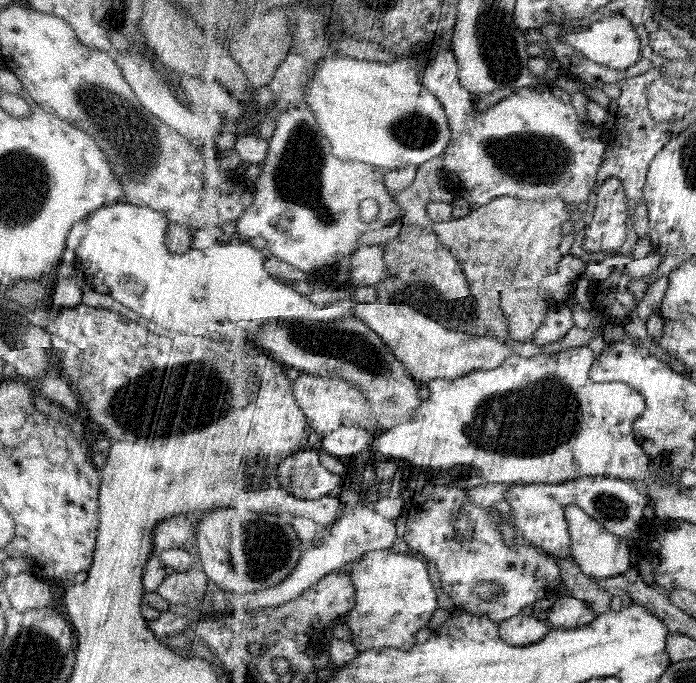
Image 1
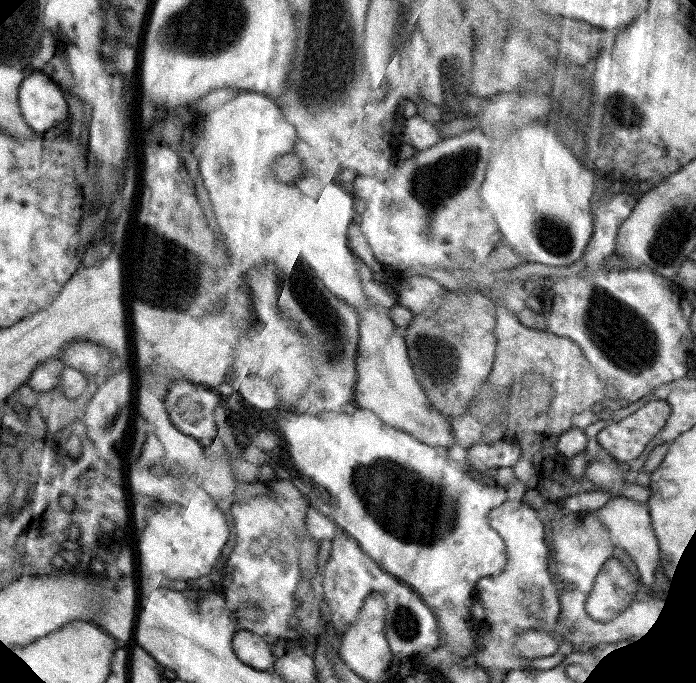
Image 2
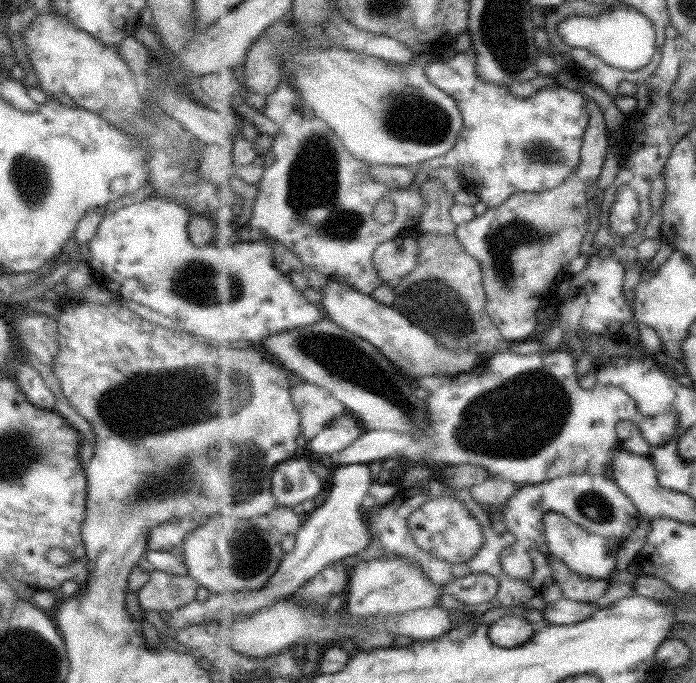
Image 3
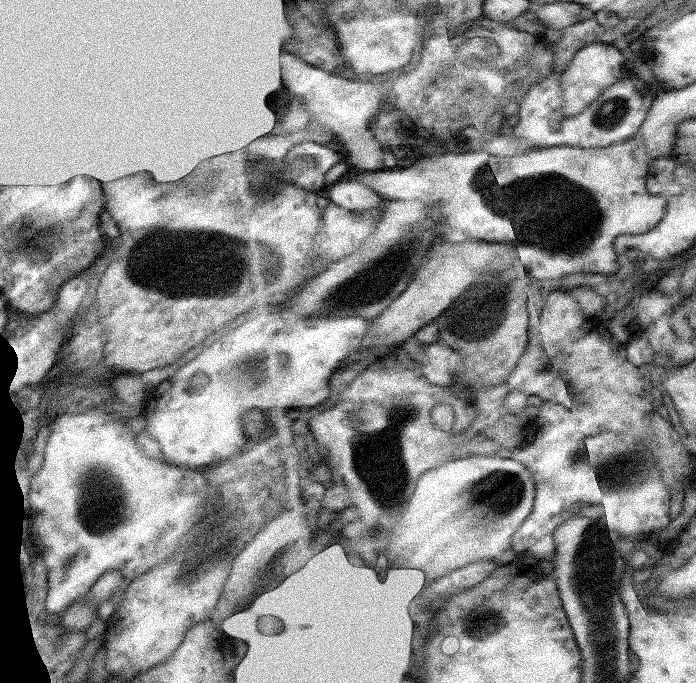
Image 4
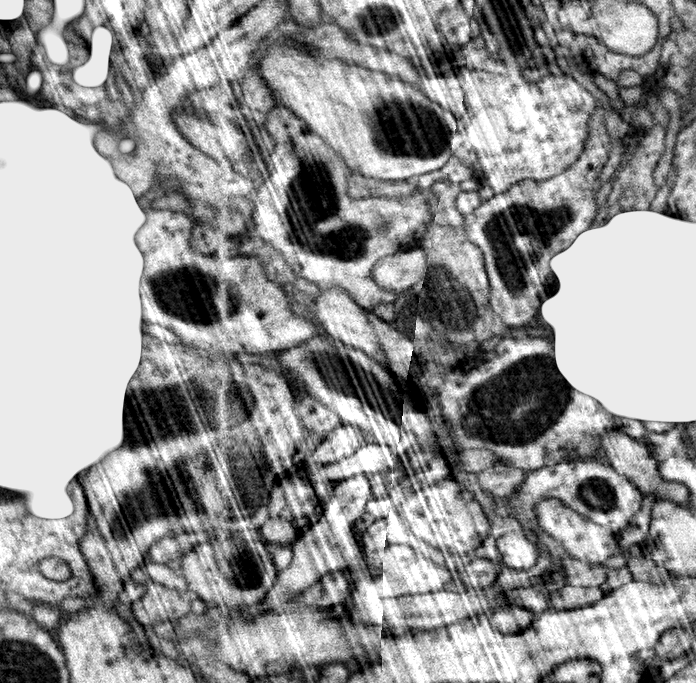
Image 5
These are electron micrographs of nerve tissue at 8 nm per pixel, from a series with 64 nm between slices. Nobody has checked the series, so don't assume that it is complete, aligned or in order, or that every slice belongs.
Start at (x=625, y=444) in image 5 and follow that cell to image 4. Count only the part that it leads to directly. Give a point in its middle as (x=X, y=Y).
(x=671, y=107)

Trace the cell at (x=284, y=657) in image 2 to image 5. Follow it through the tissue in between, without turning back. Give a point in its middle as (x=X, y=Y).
(x=570, y=597)

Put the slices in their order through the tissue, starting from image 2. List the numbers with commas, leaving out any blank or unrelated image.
2, 1, 4, 3, 5

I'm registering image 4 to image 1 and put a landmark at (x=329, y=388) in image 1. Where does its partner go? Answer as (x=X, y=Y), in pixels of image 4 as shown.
(x=345, y=249)

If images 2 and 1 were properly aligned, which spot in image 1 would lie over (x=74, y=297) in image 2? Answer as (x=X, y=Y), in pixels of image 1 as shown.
(x=115, y=499)

